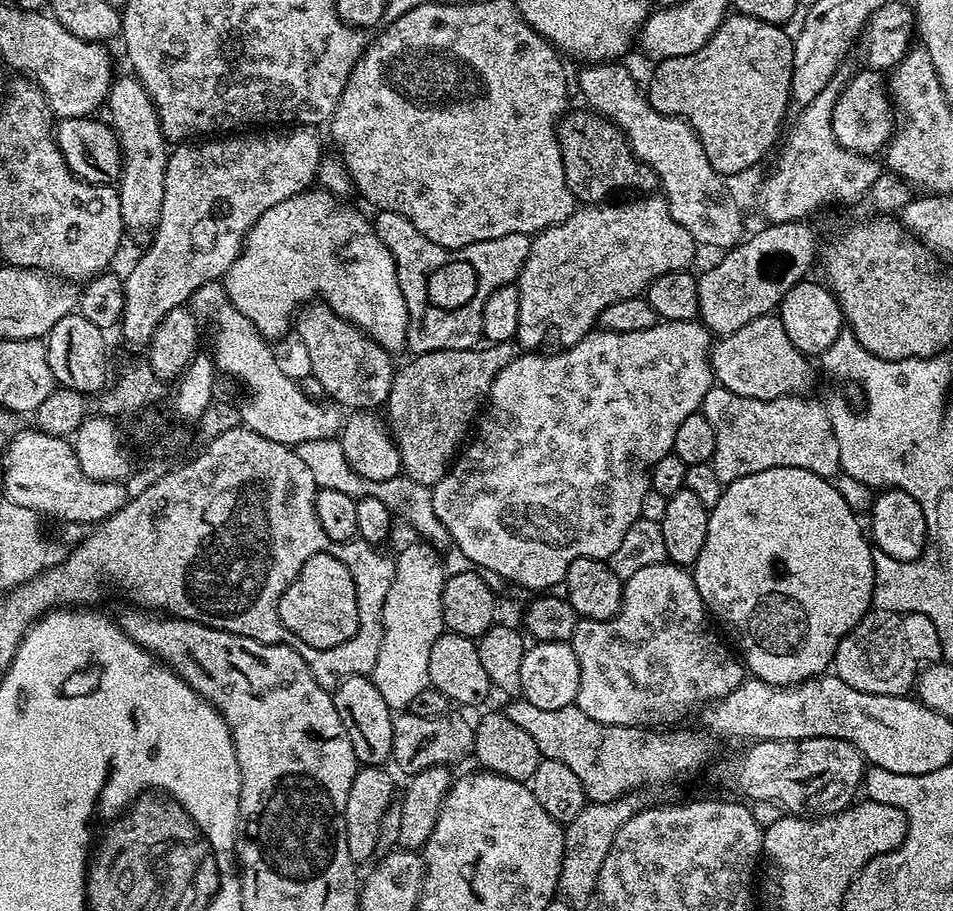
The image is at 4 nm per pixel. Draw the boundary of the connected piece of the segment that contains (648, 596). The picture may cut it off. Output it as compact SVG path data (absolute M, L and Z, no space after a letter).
M665 562L658 566L646 566L634 574L634 578L623 581L624 596L620 599L620 608L611 620L585 620L577 619L576 629L570 641L571 648L578 660L578 690L575 705L594 722L603 724L622 724L625 726L635 725L637 722L644 722L647 716L656 716L659 712L676 712L679 708L688 708L691 704L707 705L709 702L720 700L726 694L733 692L738 685L743 684L746 679L746 668L739 659L736 660L728 653L728 648L712 633L708 625L709 613L700 592L696 588L696 581L693 573L687 567Z

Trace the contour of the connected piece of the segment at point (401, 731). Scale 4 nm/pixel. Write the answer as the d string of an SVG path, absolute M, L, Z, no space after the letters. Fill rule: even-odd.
M456 710L434 718L419 718L413 712L399 713L392 723L392 760L399 768L415 774L432 767L453 766L473 753L475 727Z

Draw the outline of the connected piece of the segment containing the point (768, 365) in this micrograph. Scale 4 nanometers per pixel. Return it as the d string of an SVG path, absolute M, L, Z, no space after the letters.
M769 314L746 322L734 334L719 337L712 345L712 374L715 383L734 394L759 400L773 400L804 394L812 384L809 357L790 342L779 315Z

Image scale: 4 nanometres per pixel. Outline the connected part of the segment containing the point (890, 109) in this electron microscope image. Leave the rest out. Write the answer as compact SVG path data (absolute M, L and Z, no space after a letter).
M876 70L857 71L844 85L840 97L834 102L832 129L834 138L846 150L860 156L875 157L876 151L887 145L894 131L894 105L882 83L882 76Z

